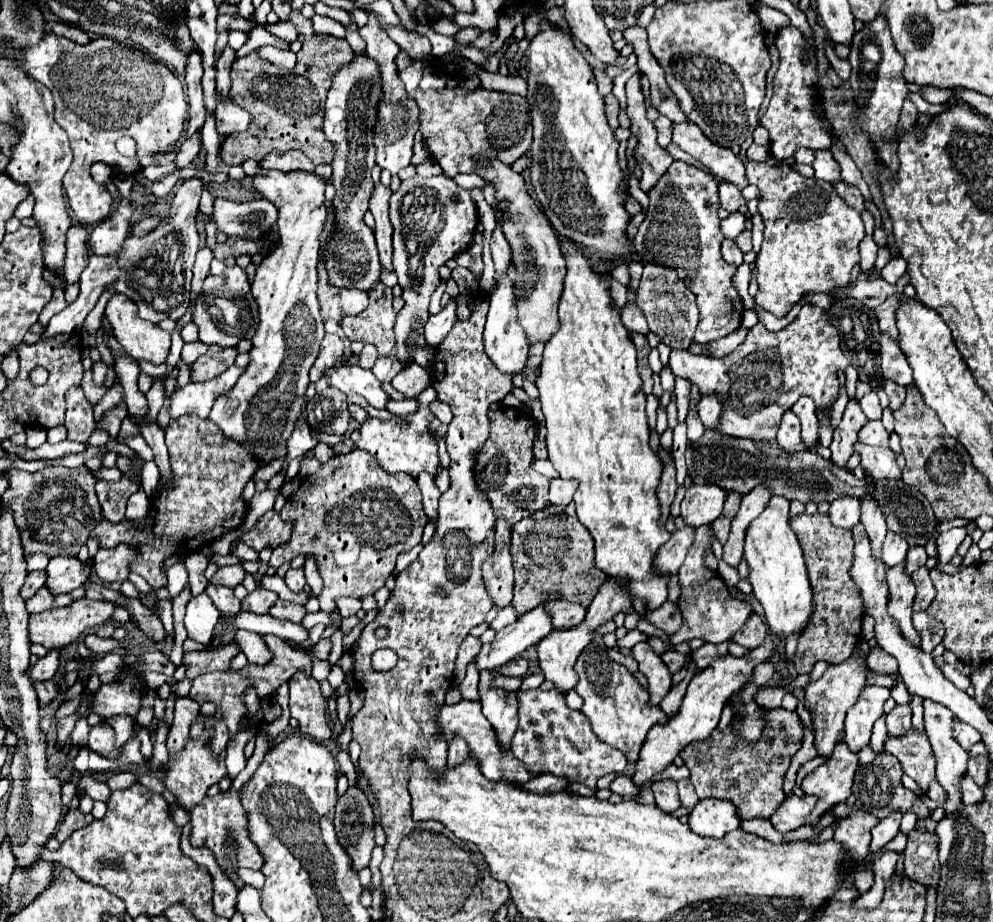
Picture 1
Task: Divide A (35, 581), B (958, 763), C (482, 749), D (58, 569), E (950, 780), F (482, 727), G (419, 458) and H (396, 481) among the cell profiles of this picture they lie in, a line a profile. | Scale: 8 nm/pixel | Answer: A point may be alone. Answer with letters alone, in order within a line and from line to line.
A
B E
C F
D
G
H

